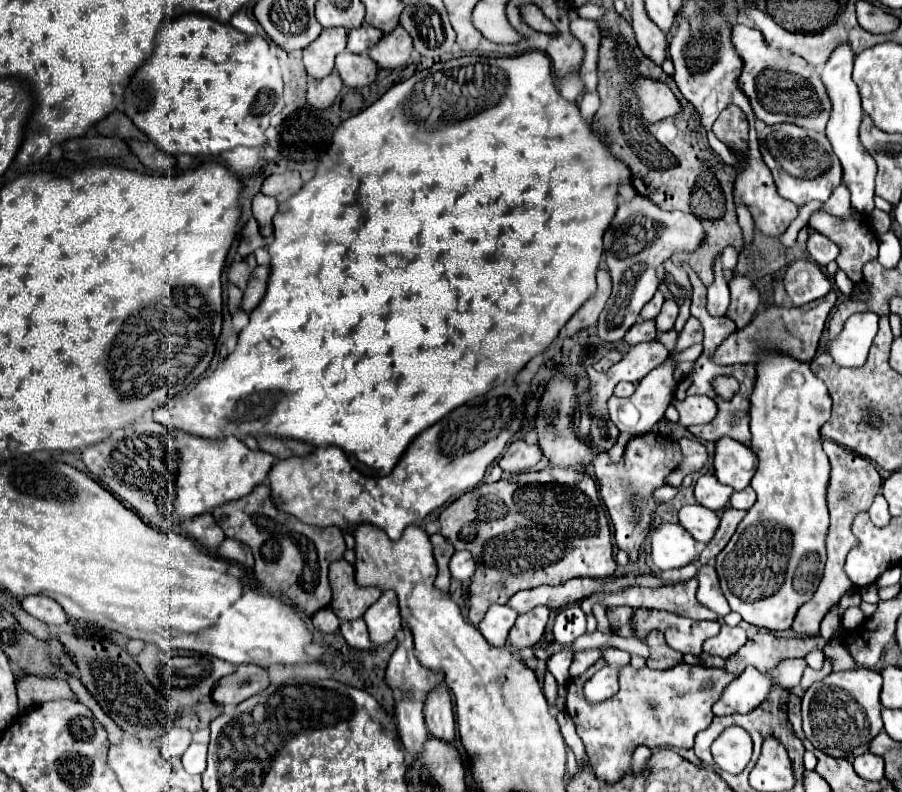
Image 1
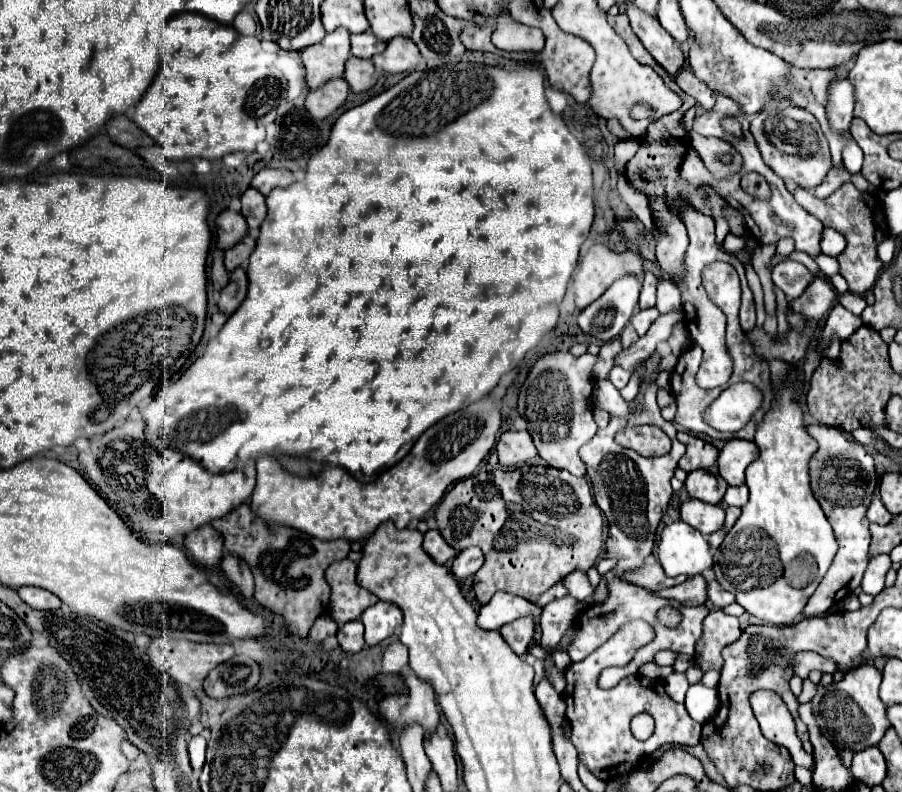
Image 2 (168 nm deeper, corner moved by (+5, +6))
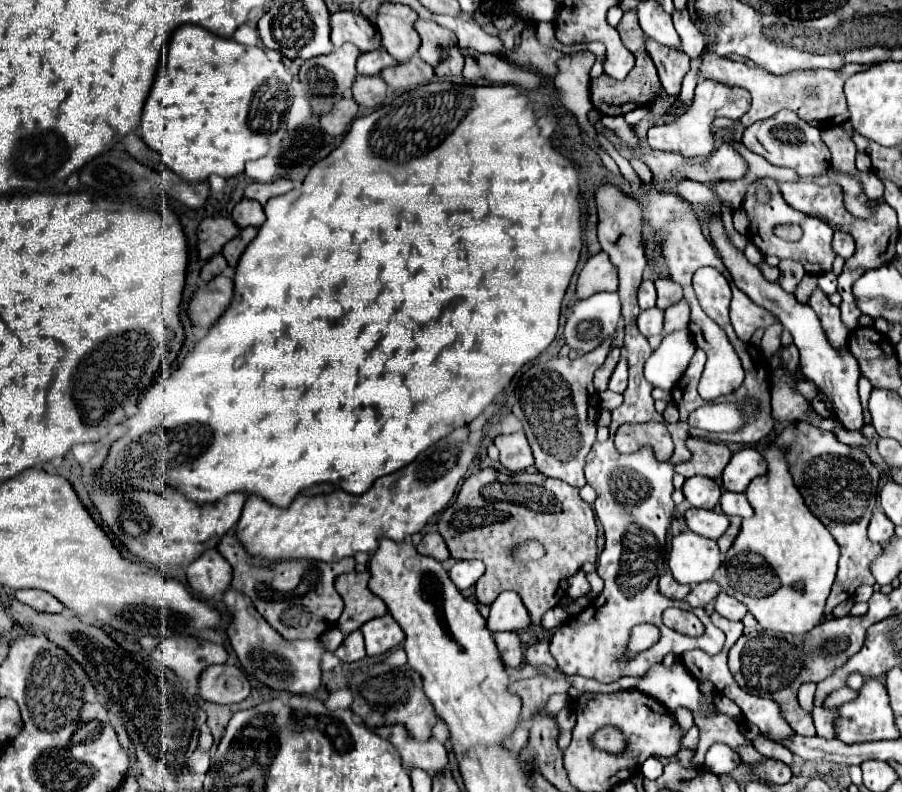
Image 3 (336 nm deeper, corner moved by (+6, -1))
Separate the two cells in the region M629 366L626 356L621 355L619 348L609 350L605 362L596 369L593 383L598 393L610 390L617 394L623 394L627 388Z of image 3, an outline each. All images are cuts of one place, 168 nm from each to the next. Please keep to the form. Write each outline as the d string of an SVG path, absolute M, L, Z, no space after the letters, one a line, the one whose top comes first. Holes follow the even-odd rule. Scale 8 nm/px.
M614 347L609 350L609 354L605 358L605 362L599 369L596 369L593 383L594 388L597 390L598 393L602 393L603 391L608 390L609 380L611 374L613 373L617 363L619 362L621 356L621 351L619 348Z
M621 355L617 366L611 374L608 390L617 394L623 394L627 388L629 377L629 366L626 356Z

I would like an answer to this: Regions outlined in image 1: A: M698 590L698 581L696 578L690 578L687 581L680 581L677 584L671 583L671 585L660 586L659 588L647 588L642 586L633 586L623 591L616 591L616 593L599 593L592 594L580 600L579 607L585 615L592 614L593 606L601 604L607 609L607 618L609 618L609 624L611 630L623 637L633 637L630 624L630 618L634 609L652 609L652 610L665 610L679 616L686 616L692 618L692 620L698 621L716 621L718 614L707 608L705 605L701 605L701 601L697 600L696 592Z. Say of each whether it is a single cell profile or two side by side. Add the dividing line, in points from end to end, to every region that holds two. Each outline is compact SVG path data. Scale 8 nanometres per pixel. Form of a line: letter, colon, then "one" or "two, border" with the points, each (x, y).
A: two, border (634, 608), (618, 605), (607, 609)

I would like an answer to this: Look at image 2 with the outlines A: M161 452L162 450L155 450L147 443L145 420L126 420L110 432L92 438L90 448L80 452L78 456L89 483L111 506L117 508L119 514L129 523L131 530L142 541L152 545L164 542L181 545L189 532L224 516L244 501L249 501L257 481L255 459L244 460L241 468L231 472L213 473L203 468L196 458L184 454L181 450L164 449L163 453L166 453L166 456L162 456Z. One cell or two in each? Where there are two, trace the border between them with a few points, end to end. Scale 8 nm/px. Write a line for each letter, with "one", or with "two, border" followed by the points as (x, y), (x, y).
A: one

